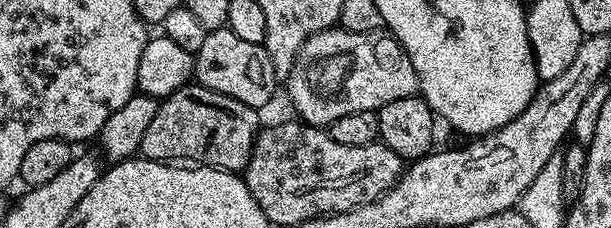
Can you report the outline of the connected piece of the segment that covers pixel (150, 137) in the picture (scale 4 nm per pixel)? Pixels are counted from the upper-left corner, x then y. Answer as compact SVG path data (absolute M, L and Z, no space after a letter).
M188 84L180 88L175 94L166 97L157 107L155 117L151 120L147 131L143 134L143 142L140 143L140 155L151 161L168 163L172 156L191 156L191 158L199 158L199 160L209 160L209 162L219 162L223 160L225 154L221 154L221 150L231 150L225 146L219 146L221 138L225 136L225 132L221 134L221 130L217 126L221 126L219 120L215 120L215 116L219 114L229 114L231 110L225 108L239 108L239 101L231 99L229 96L219 95L209 88L204 88L198 84Z

